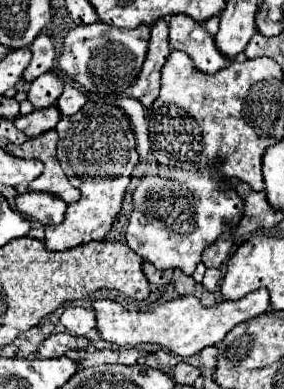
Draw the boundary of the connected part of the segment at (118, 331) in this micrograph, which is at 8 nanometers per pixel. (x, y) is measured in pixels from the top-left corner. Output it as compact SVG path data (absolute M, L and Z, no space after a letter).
M258 289L258 291L252 291L248 297L242 297L240 301L222 301L214 307L202 307L202 303L196 297L184 295L184 297L166 301L164 305L146 313L126 311L116 301L94 301L92 309L96 313L96 329L100 337L110 345L130 349L142 343L152 343L152 345L160 345L168 349L174 355L190 357L190 355L200 353L204 347L218 345L234 325L266 313L268 291Z

